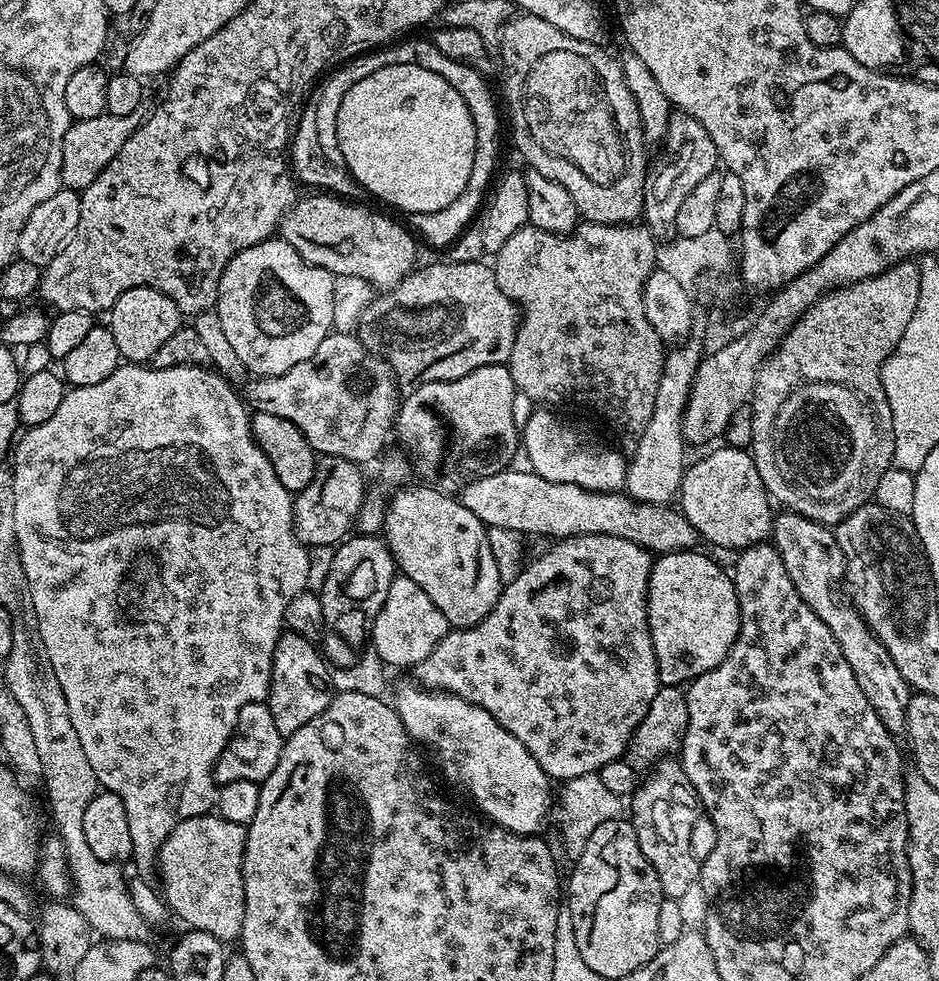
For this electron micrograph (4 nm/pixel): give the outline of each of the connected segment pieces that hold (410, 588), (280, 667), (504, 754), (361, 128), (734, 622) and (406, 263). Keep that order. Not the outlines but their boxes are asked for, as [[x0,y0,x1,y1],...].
[[370,574,449,669],[266,631,334,738],[394,682,550,836],[336,64,476,214],[648,550,740,686],[278,194,417,290]]

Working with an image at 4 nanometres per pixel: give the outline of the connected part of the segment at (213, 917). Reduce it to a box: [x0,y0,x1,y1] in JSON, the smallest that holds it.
[158,814,248,942]

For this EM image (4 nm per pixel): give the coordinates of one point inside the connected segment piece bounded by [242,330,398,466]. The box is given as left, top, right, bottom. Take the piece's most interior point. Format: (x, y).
(343, 398)

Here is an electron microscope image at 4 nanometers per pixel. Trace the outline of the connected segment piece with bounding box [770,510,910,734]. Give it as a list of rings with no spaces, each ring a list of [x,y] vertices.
[[[784,510],[775,517],[770,540],[786,566],[786,574],[790,574],[790,582],[794,582],[794,590],[802,594],[802,602],[806,602],[806,606],[810,606],[810,610],[830,626],[830,634],[834,634],[834,640],[842,646],[842,654],[846,662],[850,662],[858,686],[862,686],[866,698],[870,698],[870,706],[874,706],[878,718],[882,718],[889,732],[903,733],[907,726],[910,697],[908,683],[902,674],[898,674],[894,658],[890,658],[886,646],[882,646],[852,601],[852,593],[846,587],[844,555],[836,541],[835,531],[829,525]]]

